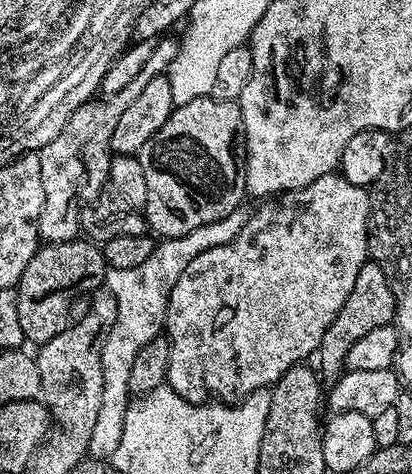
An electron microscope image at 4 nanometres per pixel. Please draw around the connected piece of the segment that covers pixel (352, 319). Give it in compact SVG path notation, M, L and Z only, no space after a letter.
M366 262L361 265L361 273L357 273L357 281L349 297L345 297L345 305L341 305L341 313L333 317L333 325L325 329L325 337L321 337L321 345L317 352L317 371L324 380L331 381L343 374L349 349L365 337L365 333L373 333L373 329L381 329L381 325L391 323L395 318L395 298L393 289L385 277L379 263Z

